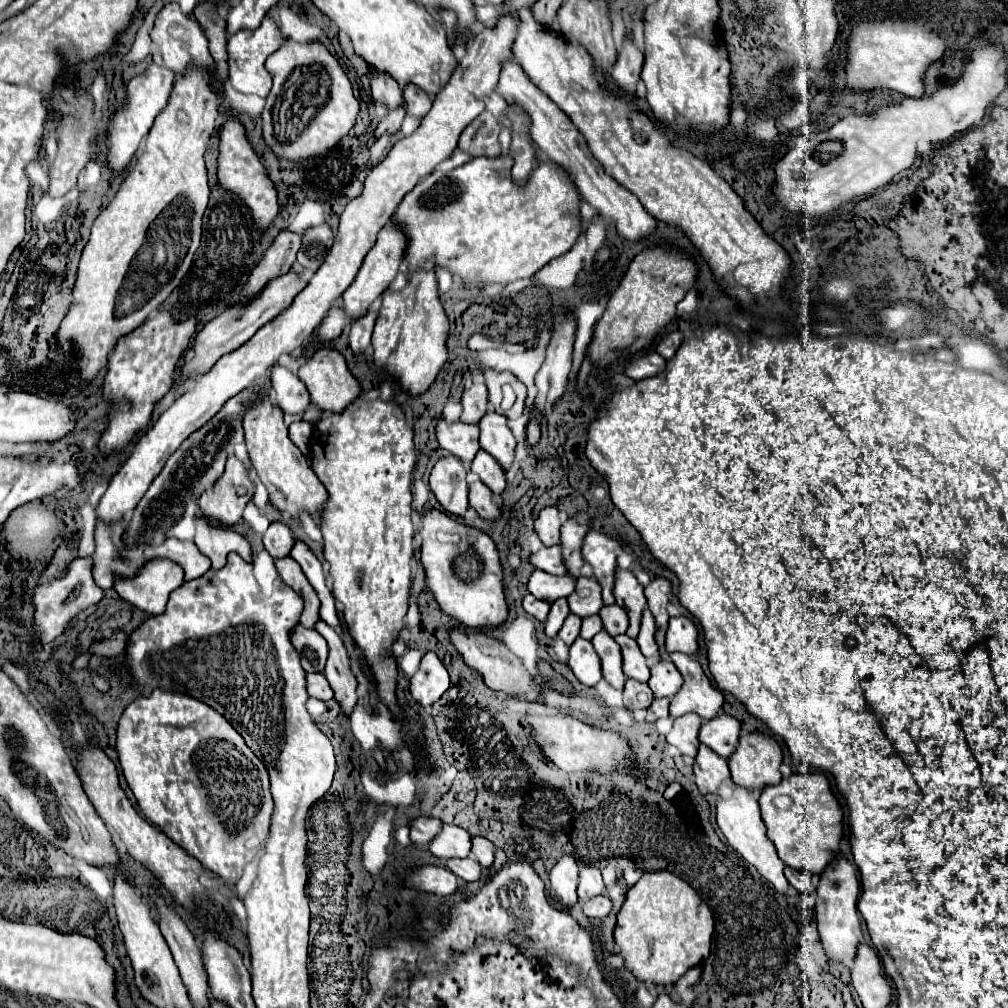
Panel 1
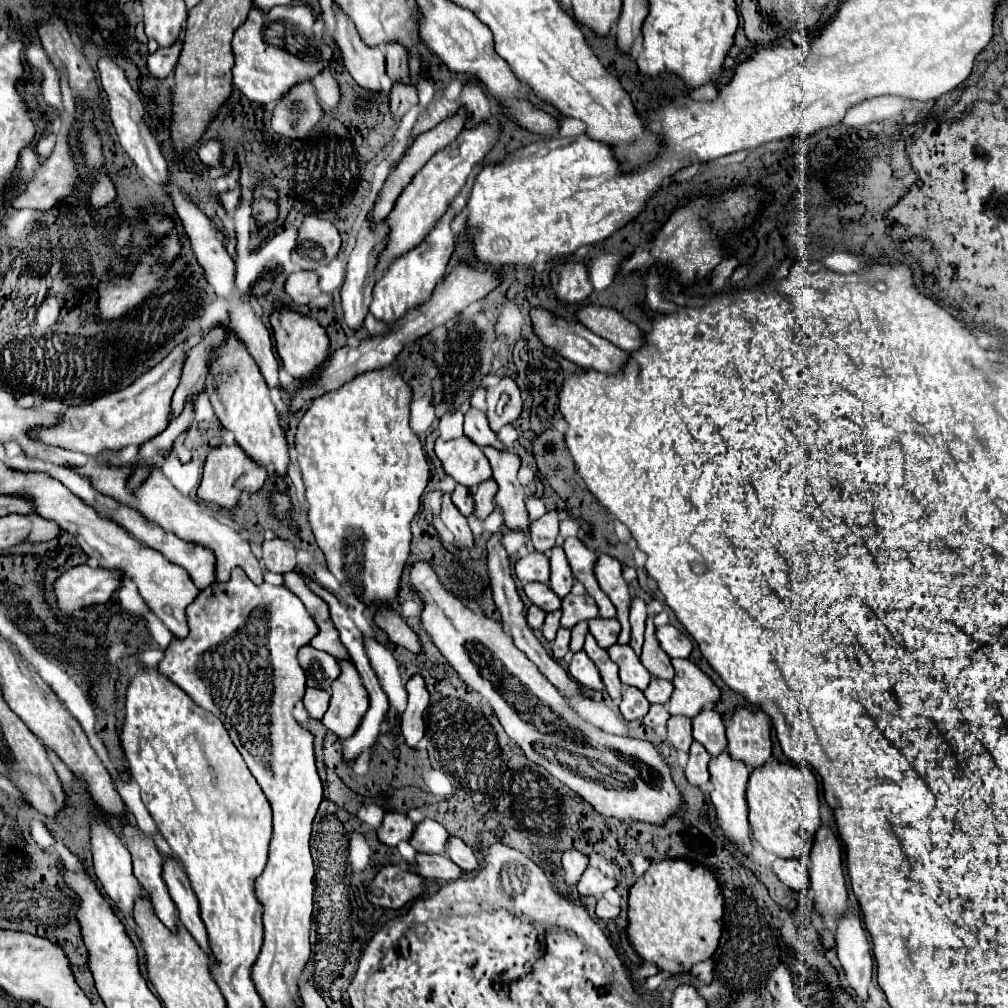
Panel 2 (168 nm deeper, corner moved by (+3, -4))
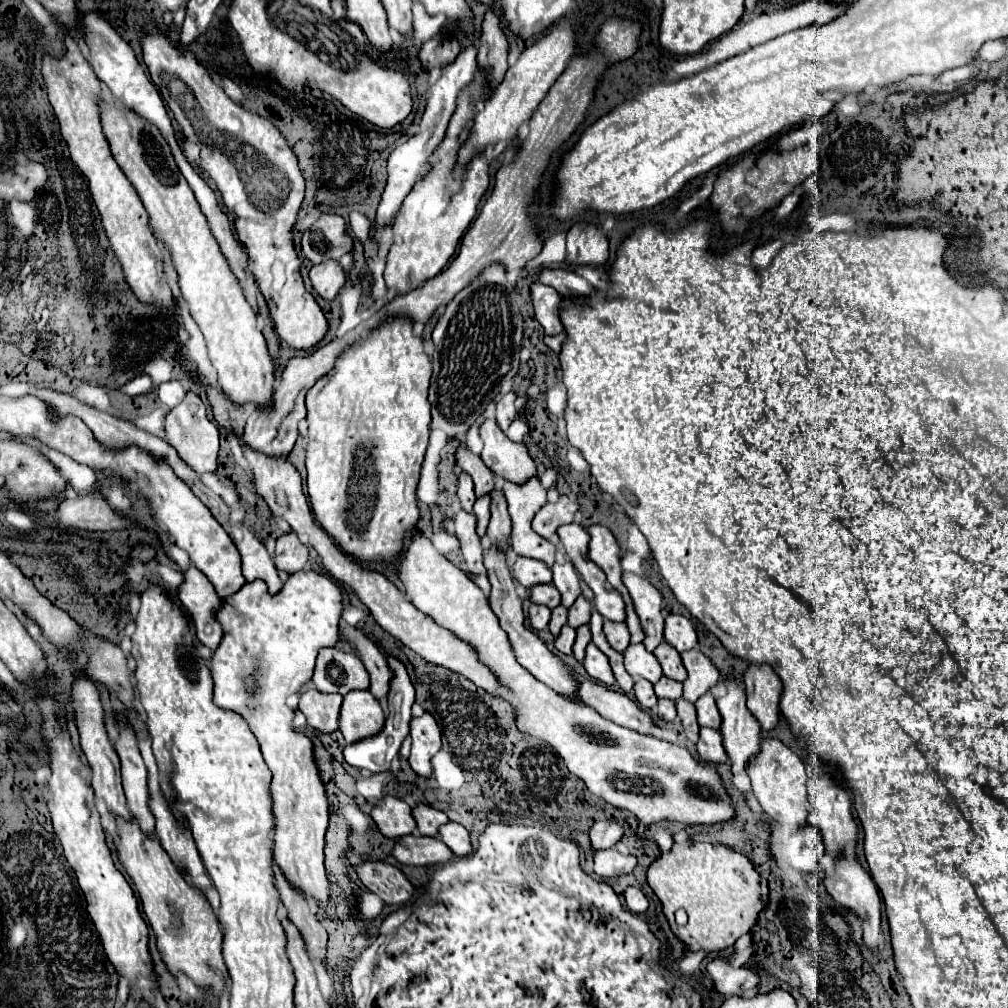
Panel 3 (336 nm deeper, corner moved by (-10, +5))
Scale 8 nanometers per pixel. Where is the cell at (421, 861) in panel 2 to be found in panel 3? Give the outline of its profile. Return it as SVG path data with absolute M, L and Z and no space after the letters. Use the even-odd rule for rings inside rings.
M406 835L398 839L392 849L392 855L396 857L398 863L416 865L416 867L442 865L454 857L442 841L422 835Z

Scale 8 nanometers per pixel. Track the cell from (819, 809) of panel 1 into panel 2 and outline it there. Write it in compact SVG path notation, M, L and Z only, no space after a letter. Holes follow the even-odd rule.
M767 762L765 766L753 770L747 786L747 804L749 804L749 822L753 838L767 850L777 854L779 858L773 862L773 872L779 880L793 890L809 888L809 872L805 864L797 858L803 858L811 852L813 838L821 828L821 802L817 780L809 770L801 770L789 764Z

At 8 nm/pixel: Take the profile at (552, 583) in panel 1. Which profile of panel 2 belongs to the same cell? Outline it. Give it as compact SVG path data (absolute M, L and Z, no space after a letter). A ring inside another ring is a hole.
M531 582L523 590L525 590L527 598L545 612L553 612L553 610L561 608L561 598L557 598L557 594L553 594L553 590L549 590L549 584Z

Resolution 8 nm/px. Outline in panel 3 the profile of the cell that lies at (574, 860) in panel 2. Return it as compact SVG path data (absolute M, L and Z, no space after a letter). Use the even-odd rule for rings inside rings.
M604 819L604 821L596 821L590 829L590 841L592 847L598 849L608 849L614 847L616 841L620 841L624 837L624 827L614 821L614 819Z

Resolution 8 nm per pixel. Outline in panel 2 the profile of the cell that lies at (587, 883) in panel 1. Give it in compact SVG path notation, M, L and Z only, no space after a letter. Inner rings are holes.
M587 868L577 884L577 892L579 896L595 896L595 898L601 898L607 890L615 888L615 880L603 876L597 868Z

